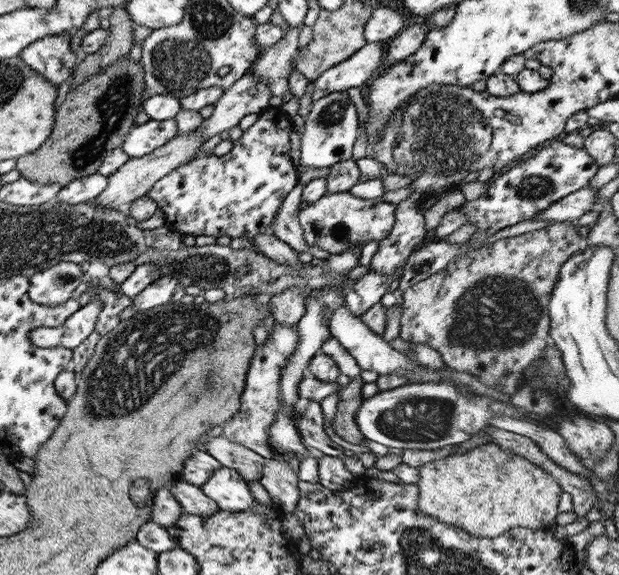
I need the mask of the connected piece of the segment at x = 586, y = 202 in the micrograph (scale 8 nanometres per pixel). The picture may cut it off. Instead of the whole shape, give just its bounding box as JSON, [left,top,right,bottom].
[535,188,598,221]

